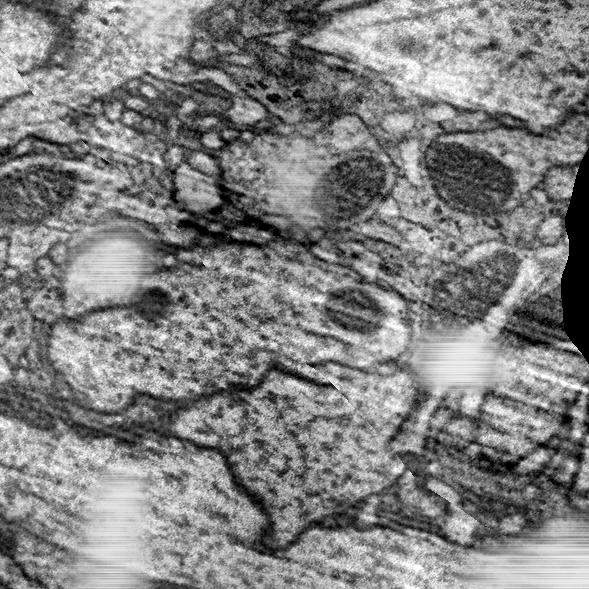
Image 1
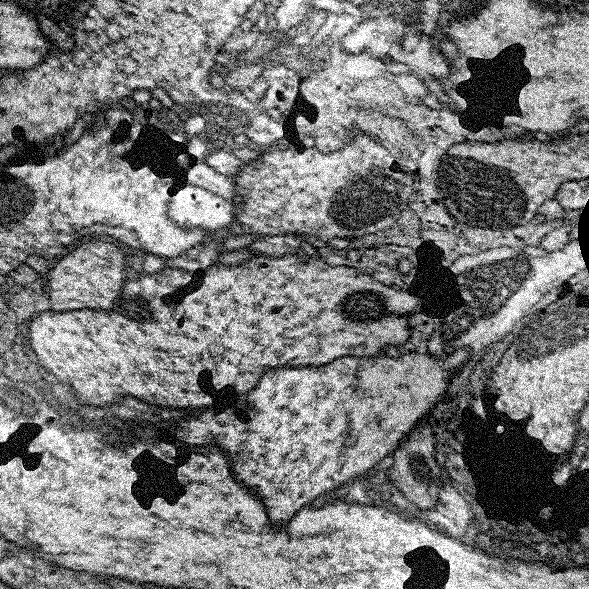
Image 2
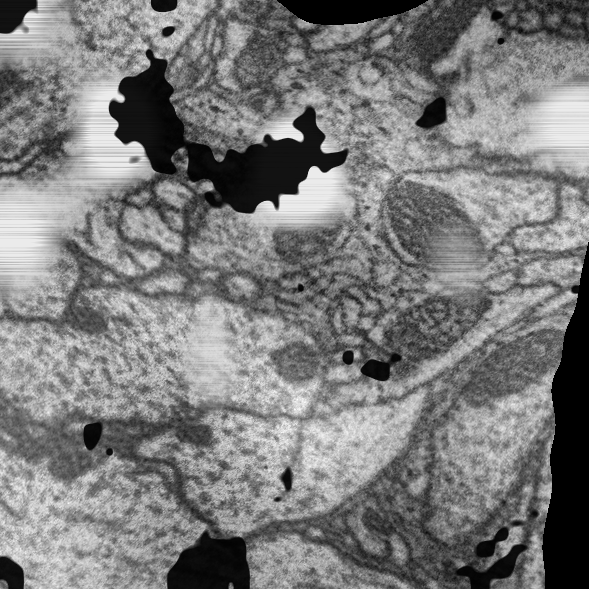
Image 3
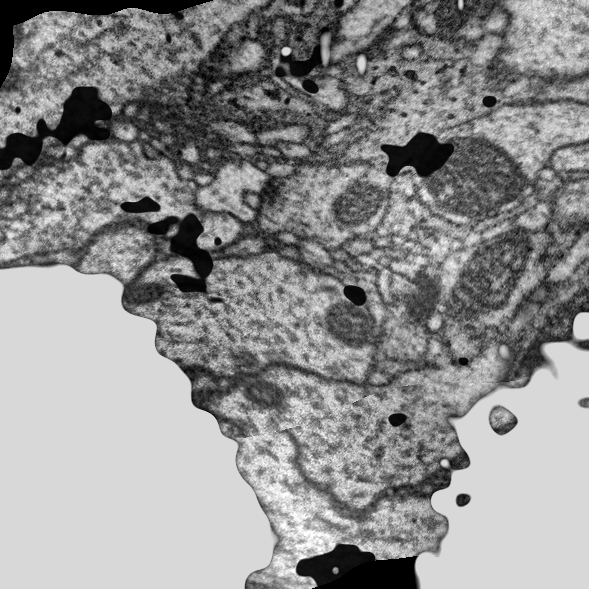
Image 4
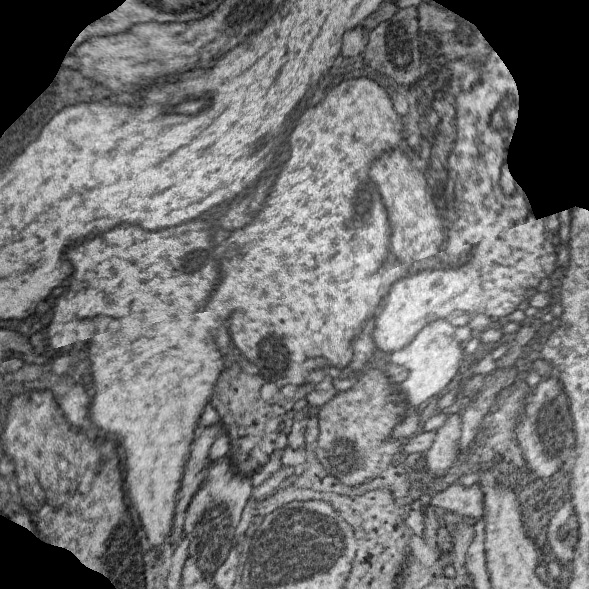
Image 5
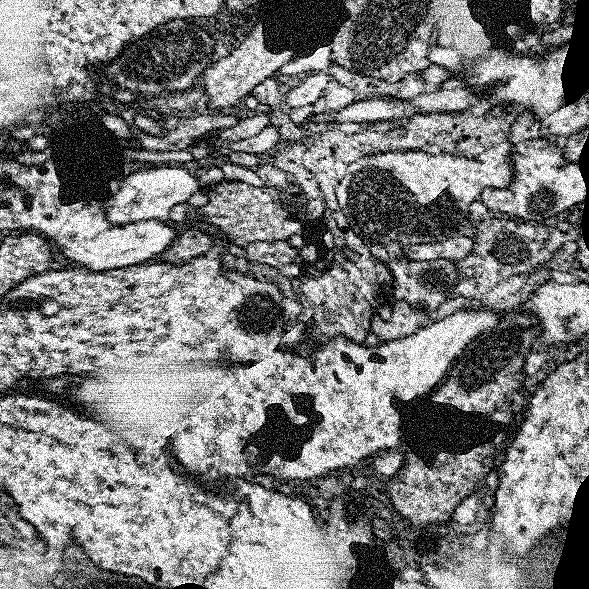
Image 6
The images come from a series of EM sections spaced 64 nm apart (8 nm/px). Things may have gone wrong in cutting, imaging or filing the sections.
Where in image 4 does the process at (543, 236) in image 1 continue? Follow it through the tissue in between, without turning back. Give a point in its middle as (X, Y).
(539, 218)

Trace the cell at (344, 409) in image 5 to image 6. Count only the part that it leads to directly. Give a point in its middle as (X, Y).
(252, 214)

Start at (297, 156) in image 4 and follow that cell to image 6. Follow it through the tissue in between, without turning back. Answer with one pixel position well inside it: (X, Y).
(246, 159)

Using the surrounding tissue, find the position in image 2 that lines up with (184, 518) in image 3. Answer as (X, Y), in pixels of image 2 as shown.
(242, 495)

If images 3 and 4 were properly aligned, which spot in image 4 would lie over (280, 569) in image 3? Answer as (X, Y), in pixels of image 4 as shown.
(400, 532)

